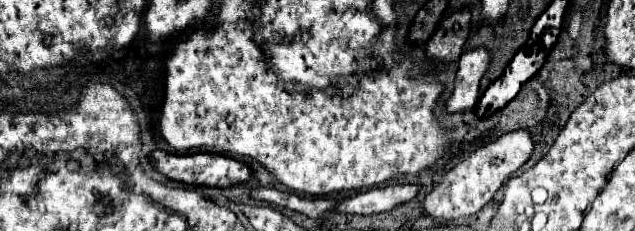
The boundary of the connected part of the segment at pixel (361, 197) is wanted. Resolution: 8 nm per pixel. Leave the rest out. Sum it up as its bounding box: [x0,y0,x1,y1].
[336,184,420,214]

